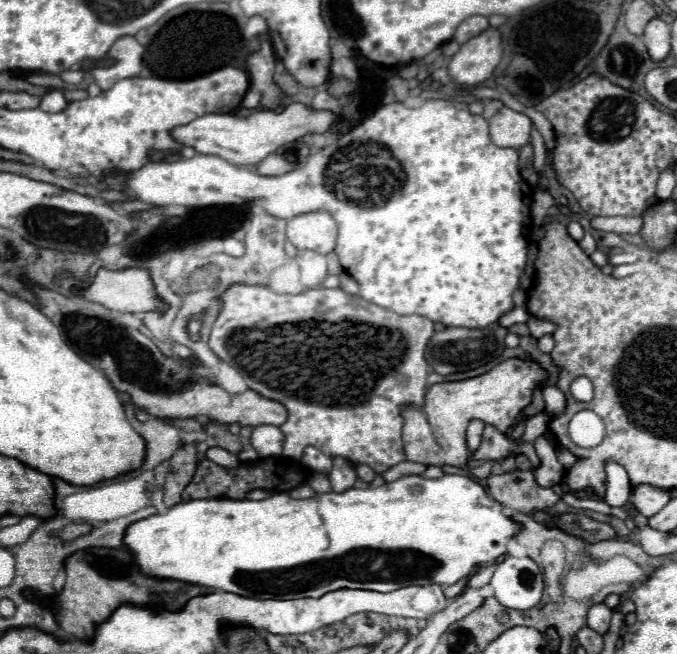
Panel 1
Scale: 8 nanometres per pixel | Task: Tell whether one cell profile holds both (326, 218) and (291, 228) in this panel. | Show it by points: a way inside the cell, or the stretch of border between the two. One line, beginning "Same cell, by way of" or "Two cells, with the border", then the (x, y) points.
Same cell, by way of (309, 228)

